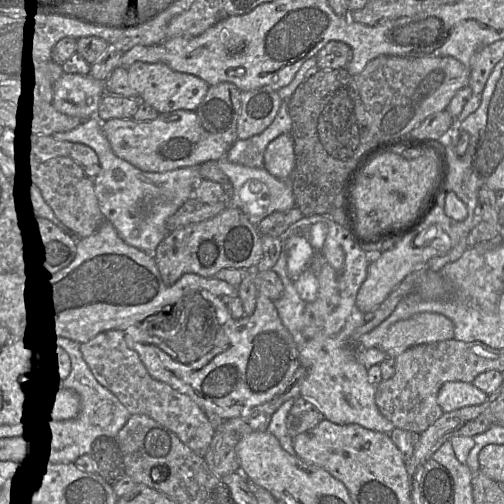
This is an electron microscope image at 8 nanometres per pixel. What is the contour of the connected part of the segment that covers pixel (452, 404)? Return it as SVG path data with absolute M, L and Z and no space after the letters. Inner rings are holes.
M462 381L445 382L439 389L437 402L443 412L484 403L488 395L473 383Z

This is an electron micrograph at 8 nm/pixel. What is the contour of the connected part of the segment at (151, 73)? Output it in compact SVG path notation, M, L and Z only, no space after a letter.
M135 62L128 69L128 77L130 85L137 90L140 99L153 106L160 114L177 110L196 111L210 88L210 85L201 78L174 71L163 62Z

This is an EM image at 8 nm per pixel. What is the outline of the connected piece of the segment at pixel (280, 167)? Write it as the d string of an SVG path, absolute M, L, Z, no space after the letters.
M290 134L272 140L264 153L264 167L277 179L288 179L295 166L294 143Z

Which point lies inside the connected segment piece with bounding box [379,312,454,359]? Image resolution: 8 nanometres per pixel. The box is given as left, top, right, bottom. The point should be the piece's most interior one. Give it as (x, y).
(428, 327)

